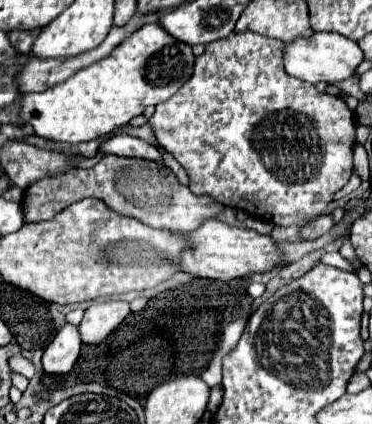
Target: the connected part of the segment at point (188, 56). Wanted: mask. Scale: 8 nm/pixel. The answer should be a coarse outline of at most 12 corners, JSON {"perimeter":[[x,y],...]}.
{"perimeter":[[157,22],[67,82],[19,124],[81,144],[171,98],[191,46]]}

